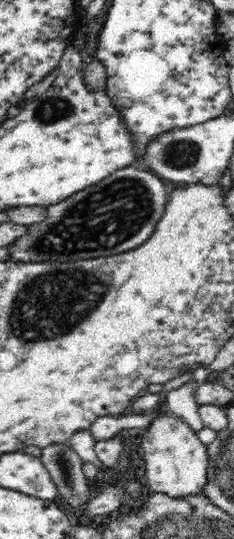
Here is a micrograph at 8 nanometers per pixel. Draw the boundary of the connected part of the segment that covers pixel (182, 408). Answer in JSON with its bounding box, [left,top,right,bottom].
[165,380,206,435]

